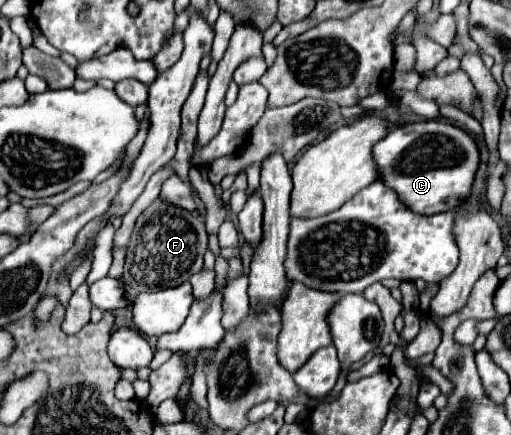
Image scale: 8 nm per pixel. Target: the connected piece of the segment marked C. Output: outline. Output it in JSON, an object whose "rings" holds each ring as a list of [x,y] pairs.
{"rings":[[[427,120],[393,128],[381,140],[381,144],[373,146],[373,160],[379,168],[379,176],[385,182],[385,186],[397,190],[397,196],[401,198],[401,202],[405,202],[405,206],[409,206],[409,210],[413,210],[415,214],[429,216],[453,210],[455,206],[465,202],[465,198],[469,198],[471,182],[479,166],[479,150],[475,140],[465,130],[441,120]]]}

